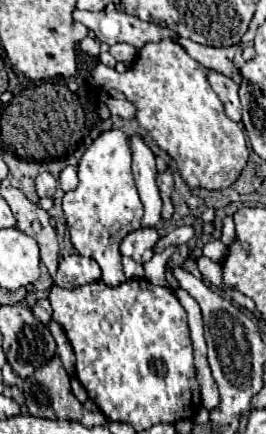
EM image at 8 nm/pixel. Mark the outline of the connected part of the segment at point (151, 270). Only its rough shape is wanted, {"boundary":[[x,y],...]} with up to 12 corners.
{"boundary":[[168,246],[144,264],[146,278],[160,286],[168,258],[176,252],[176,246]]}

